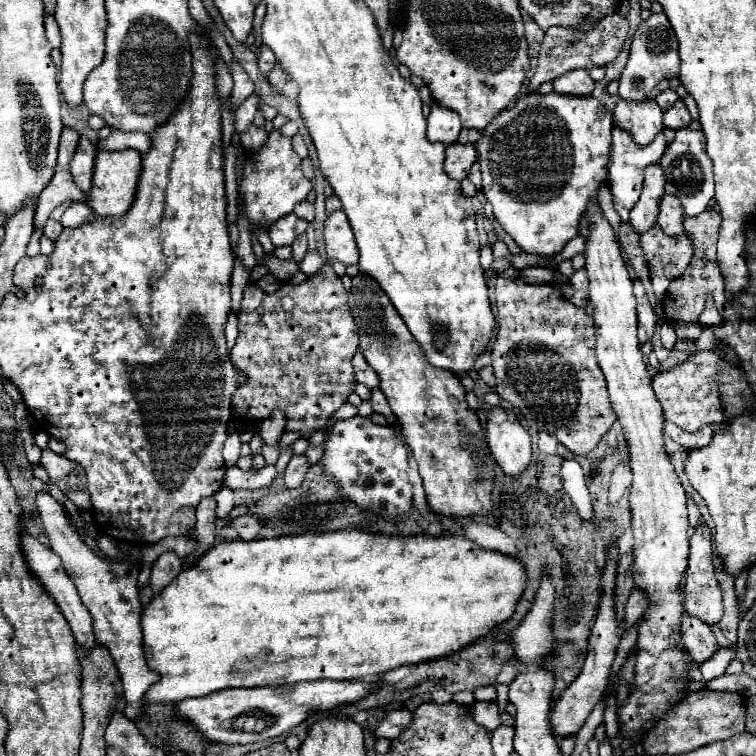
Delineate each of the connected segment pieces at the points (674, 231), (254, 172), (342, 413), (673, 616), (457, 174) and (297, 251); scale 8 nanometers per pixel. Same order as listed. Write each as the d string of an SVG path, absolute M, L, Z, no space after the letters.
M665 194L661 198L661 206L659 206L659 214L657 214L657 226L669 236L677 236L683 232L681 218L683 218L681 202L675 196Z
M271 130L267 144L259 152L251 154L243 164L243 180L239 192L245 200L249 222L269 226L281 216L291 214L293 206L305 200L311 190L313 190L313 182L303 176L301 158L297 158L291 146L291 138L279 134L279 130Z
M348 402L344 403L343 406L341 406L341 408L339 408L339 410L337 410L337 412L333 413L333 418L331 418L331 420L327 426L327 432L329 432L329 430L331 430L335 421L352 418L353 416L357 415L357 412L358 412L357 407L349 404Z
M589 200L585 218L589 220L589 236L585 242L585 272L589 276L589 300L595 308L593 320L595 320L595 336L597 336L597 360L599 366L605 374L609 396L613 410L617 414L617 422L623 428L627 446L629 446L629 460L631 460L631 470L633 470L633 484L631 484L631 494L629 494L629 504L631 504L631 524L635 532L635 546L633 546L633 556L635 556L635 566L633 566L633 576L635 584L643 590L647 590L649 596L649 608L645 610L645 622L639 624L639 640L637 640L637 664L635 664L635 686L629 694L629 700L619 708L617 716L623 728L625 736L637 738L643 728L649 728L653 716L663 716L663 710L667 704L675 704L681 700L681 692L689 684L687 676L687 666L683 658L683 642L679 636L679 626L681 626L681 614L685 612L685 598L681 594L681 584L683 584L683 574L687 570L687 556L689 556L689 522L687 522L687 496L685 490L677 478L677 472L671 464L671 458L665 450L665 416L661 410L661 404L655 398L655 392L651 388L651 376L647 372L647 364L643 362L643 354L639 348L637 340L637 312L635 312L635 296L633 296L633 280L629 278L629 270L625 264L625 258L621 256L619 244L617 244L617 234L609 220L605 218L601 206L597 200Z
M459 142L449 144L445 158L445 172L461 182L463 178L467 178L475 160L477 160L477 150L473 144L459 144Z
M299 234L299 236L295 238L295 242L291 244L291 248L293 248L293 258L295 258L297 262L301 262L303 256L305 256L305 252L307 252L307 238L305 238L305 234Z

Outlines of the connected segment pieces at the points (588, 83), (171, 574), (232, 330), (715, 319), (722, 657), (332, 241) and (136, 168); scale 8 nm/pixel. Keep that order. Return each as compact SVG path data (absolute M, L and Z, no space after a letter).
M571 70L561 78L553 80L553 90L559 94L577 94L587 96L593 92L593 80L587 70Z
M163 552L153 568L151 568L151 588L157 594L159 590L163 590L179 572L183 570L183 560L175 554L175 552Z
M229 312L227 326L225 326L225 336L227 336L227 348L231 350L233 344L235 344L235 338L237 338L237 314L235 312Z
M711 296L707 298L705 310L703 310L703 314L701 314L701 324L709 324L709 326L719 324L719 314L717 314L717 308L713 306L713 298L711 298Z
M719 648L709 660L701 662L703 682L709 682L709 680L721 676L733 658L735 658L735 648Z
M335 210L327 216L325 228L323 228L323 240L325 240L325 252L331 262L343 262L345 266L357 264L359 250L355 246L353 230L349 226L349 220L345 218L343 210Z
M99 150L95 158L95 172L93 172L93 188L89 192L89 206L95 210L97 216L107 218L121 218L135 202L135 190L141 176L141 154L137 150L123 150L123 152L107 152Z

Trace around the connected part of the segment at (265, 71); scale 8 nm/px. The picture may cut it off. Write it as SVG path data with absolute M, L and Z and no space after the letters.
M261 45L260 55L258 57L258 66L261 71L261 74L268 78L272 68L276 63L276 58L273 52L266 46Z

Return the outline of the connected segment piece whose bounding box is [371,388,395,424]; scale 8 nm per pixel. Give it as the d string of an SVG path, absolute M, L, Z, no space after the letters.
M373 388L373 390L371 390L371 406L373 406L373 410L375 410L375 412L385 414L389 424L393 424L393 422L395 422L393 414L391 414L391 408L389 408L389 404L387 404L387 398L385 398L385 394L383 394L379 388Z

